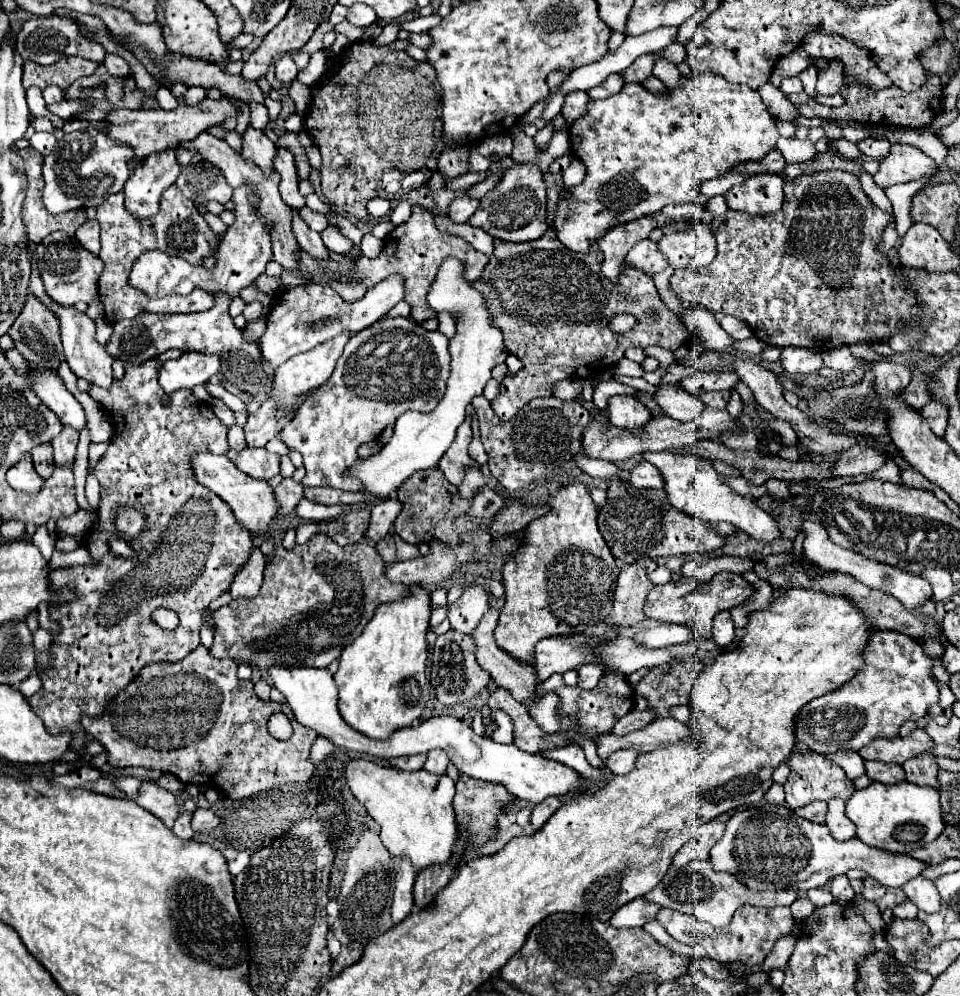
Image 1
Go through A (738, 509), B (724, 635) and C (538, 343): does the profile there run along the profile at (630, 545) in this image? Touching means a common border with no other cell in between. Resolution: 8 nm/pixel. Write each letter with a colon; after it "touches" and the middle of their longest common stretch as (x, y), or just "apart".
A: touches (678, 509)
B: apart
C: apart

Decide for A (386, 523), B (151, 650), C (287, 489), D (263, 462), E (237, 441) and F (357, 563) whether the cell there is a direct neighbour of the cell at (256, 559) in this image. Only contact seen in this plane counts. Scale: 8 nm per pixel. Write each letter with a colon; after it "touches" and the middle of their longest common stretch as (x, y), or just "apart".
A: apart
B: touches (241, 568)
C: apart
D: apart
E: apart
F: touches (259, 588)

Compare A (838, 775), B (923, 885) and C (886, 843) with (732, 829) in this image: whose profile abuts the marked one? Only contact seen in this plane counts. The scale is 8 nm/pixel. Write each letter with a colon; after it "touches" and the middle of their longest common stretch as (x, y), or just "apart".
A: touches (789, 807)
B: touches (910, 879)
C: touches (879, 848)

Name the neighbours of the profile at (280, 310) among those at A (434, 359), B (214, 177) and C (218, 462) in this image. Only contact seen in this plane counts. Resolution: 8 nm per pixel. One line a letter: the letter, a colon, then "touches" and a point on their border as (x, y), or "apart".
A: touches (370, 325)
B: apart
C: apart

